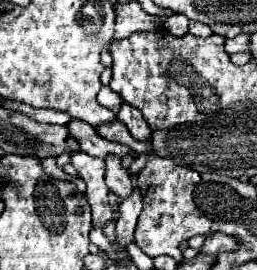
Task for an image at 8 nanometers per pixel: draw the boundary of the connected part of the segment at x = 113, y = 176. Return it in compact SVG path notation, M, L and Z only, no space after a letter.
M105 156L105 164L107 164L107 172L105 172L107 188L119 198L127 198L131 194L131 180L129 180L129 172L121 166L121 158Z

